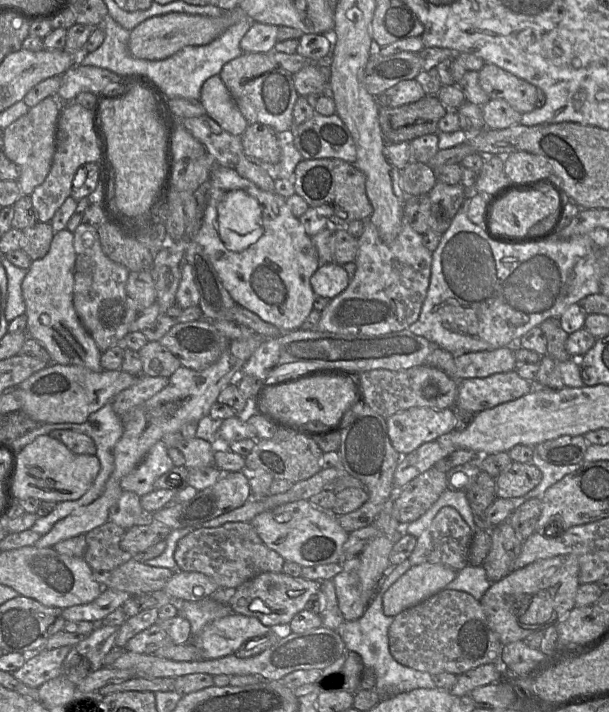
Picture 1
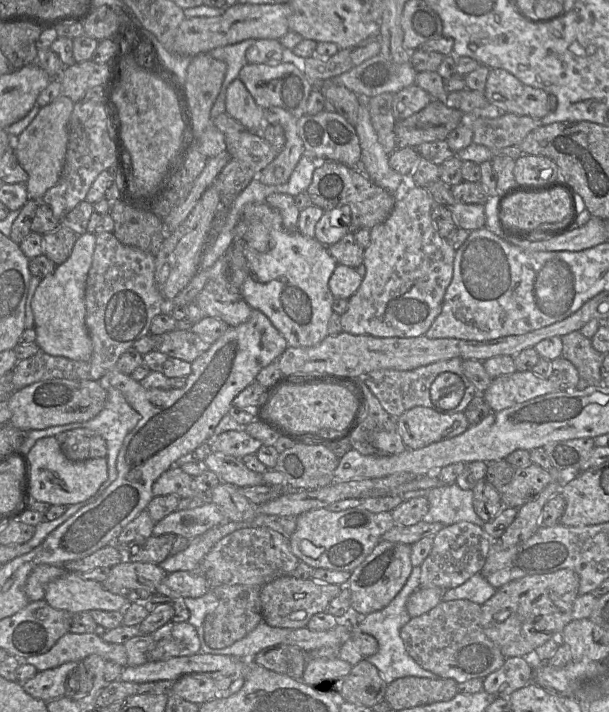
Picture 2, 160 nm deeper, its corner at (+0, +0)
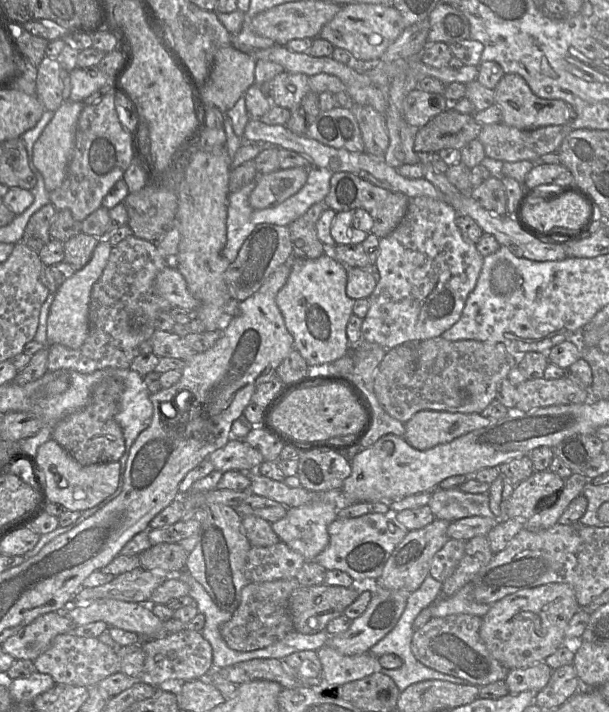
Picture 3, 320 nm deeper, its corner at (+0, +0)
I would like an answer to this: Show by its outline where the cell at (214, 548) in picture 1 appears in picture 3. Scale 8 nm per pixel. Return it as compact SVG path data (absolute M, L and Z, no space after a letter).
M280 542L268 546L252 546L248 553L246 577L252 583L295 578L305 558Z

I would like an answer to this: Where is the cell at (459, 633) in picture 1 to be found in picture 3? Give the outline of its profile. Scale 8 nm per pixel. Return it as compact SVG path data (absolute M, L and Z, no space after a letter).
M452 614L431 617L420 629L414 631L411 649L425 666L452 675L478 687L505 680L509 669L495 659L480 637L482 619L471 614Z

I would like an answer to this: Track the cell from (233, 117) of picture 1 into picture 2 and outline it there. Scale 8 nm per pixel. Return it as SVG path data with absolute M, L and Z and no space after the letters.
M238 78L227 88L225 113L241 123L247 131L260 133L264 124L264 109L257 105L244 83Z

